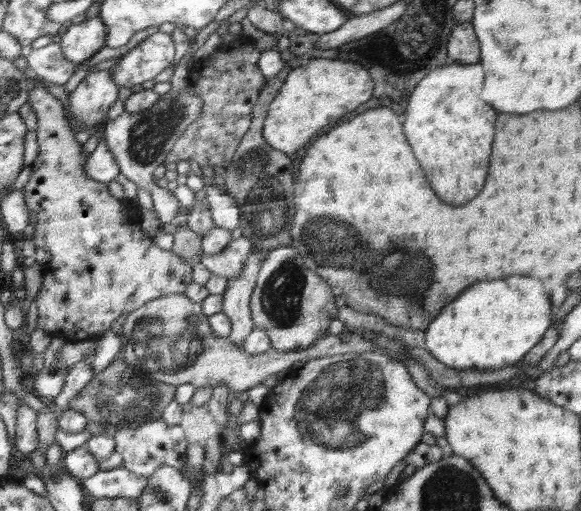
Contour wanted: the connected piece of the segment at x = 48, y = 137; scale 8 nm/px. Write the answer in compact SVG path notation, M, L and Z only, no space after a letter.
M35 81L35 83L35 89L31 92L32 95L29 96L29 103L33 107L38 118L37 130L40 143L40 154L39 159L37 159L32 166L33 174L24 190L30 209L33 211L33 214L37 215L39 218L37 230L32 233L33 240L36 242L36 247L49 251L53 256L50 264L46 265L46 270L43 274L45 278L43 286L37 296L37 304L39 308L37 329L47 330L47 332L51 332L55 338L61 337L64 340L75 338L75 336L80 336L83 341L94 340L97 337L104 336L108 330L111 330L113 324L115 324L121 316L125 316L125 314L127 316L130 315L132 312L135 312L135 310L139 310L142 306L145 306L148 302L161 296L166 296L166 294L185 294L191 281L193 281L191 274L192 266L185 262L183 258L179 258L179 255L173 254L173 252L169 250L161 250L161 248L155 246L153 238L149 239L149 236L145 234L143 228L141 228L142 209L130 209L123 200L111 196L111 192L109 192L109 184L97 181L87 175L87 162L89 162L91 154L89 156L85 155L83 144L77 140L77 133L71 128L71 124L69 124L69 120L67 119L67 108L65 108L65 104L63 104L57 96L48 92L47 86L41 85L37 81Z

